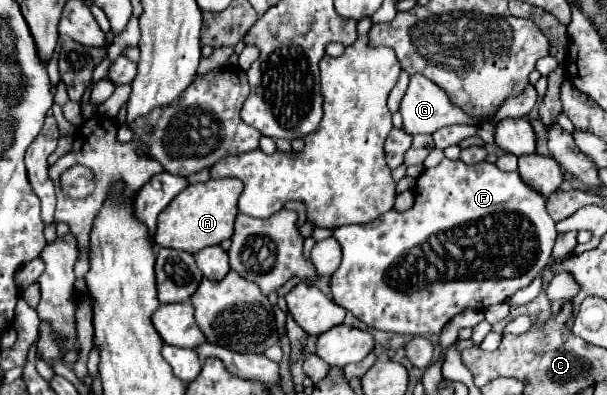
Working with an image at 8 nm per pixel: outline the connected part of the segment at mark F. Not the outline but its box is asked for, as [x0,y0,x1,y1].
[330,161,556,335]

